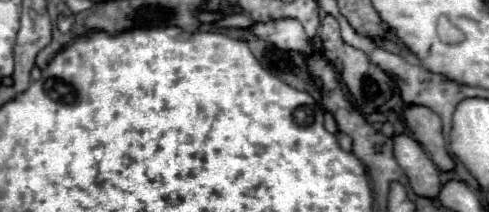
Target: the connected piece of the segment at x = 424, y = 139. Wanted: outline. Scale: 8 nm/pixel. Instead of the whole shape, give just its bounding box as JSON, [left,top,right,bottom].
[404,104,454,170]

